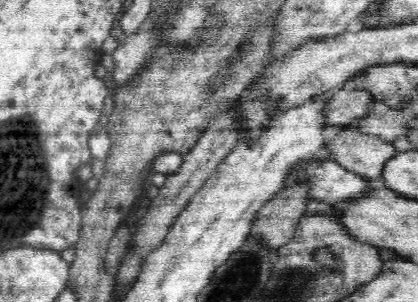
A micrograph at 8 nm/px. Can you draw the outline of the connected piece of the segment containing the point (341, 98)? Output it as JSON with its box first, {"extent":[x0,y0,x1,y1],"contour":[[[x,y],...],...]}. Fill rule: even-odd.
{"extent":[322,89,375,127],"contour":[[[336,89],[331,92],[331,97],[325,103],[325,107],[322,107],[324,125],[335,124],[348,127],[348,125],[367,117],[366,109],[369,109],[370,104],[374,102],[375,100],[365,91],[347,92]]]}

